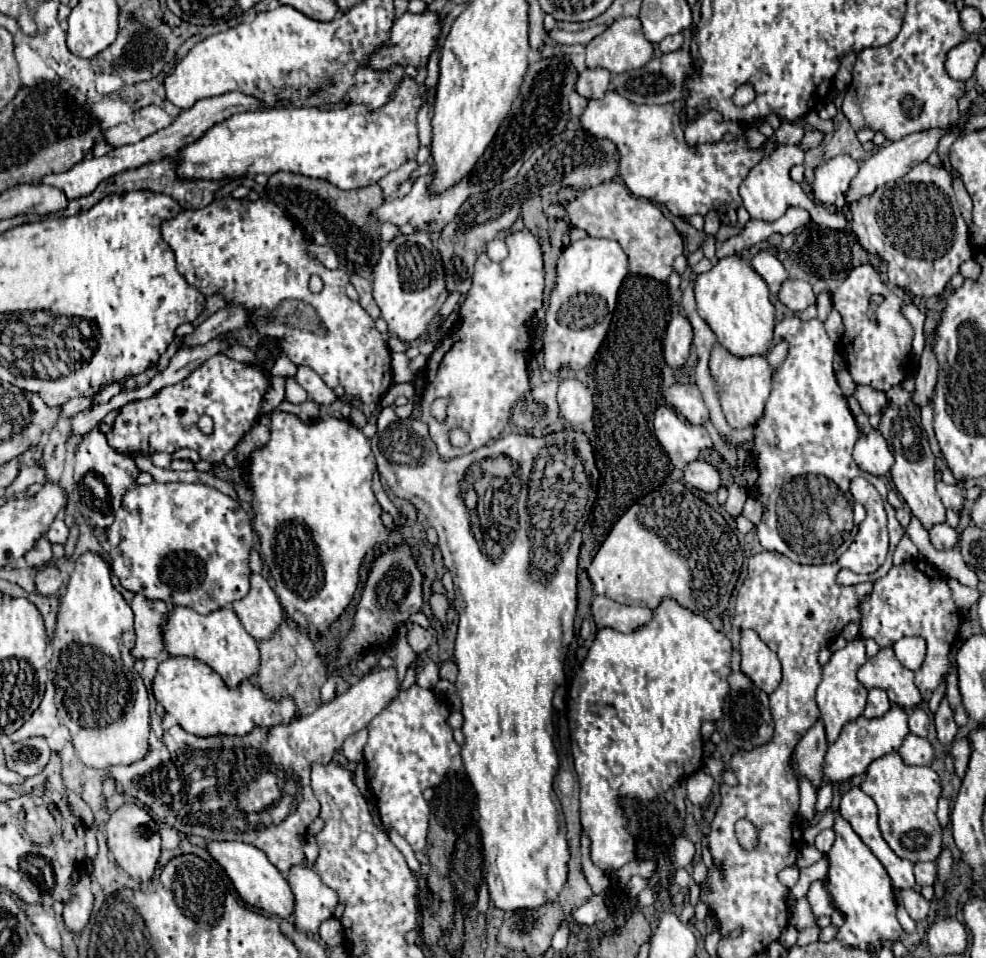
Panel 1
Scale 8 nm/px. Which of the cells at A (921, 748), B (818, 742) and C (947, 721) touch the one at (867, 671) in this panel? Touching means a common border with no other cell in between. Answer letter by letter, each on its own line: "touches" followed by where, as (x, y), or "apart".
A: apart
B: apart
C: apart

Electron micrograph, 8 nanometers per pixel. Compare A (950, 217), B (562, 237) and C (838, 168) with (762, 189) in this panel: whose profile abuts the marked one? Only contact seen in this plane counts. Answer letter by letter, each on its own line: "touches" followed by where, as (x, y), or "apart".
A: touches (844, 218)
B: apart
C: touches (816, 201)

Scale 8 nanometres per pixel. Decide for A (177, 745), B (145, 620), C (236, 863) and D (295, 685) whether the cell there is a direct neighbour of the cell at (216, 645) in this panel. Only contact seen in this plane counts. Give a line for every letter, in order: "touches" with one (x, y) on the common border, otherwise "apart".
A: apart
B: touches (161, 630)
C: apart
D: touches (259, 659)

